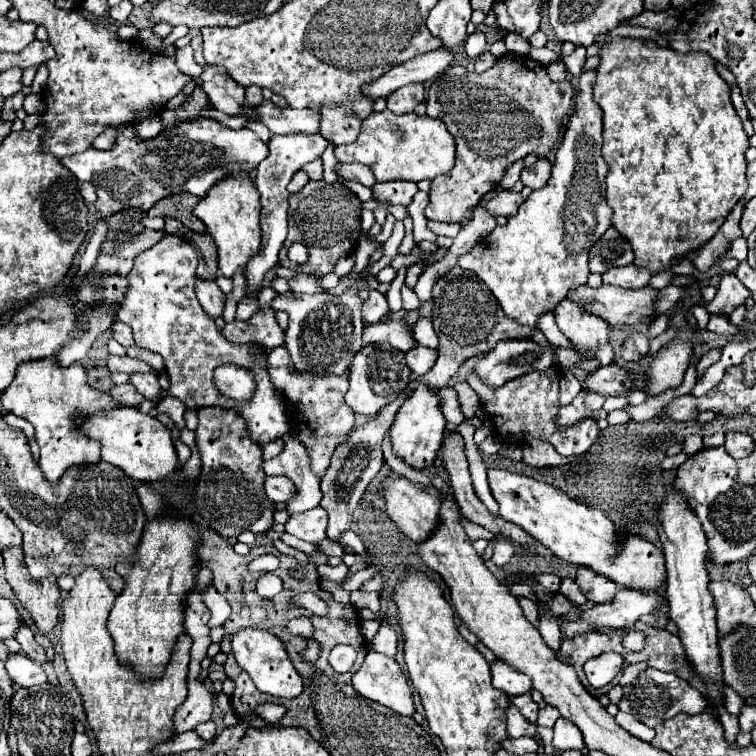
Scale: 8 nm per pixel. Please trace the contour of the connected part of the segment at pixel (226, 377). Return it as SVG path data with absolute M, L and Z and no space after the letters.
M219 365L213 373L215 387L219 393L233 401L249 401L255 393L255 375L251 369L241 369L239 365Z

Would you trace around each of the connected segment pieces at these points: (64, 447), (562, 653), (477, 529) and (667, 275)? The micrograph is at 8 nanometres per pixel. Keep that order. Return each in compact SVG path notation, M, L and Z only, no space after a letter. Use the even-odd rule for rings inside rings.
M47 357L19 365L13 383L1 395L1 407L35 427L35 439L41 447L39 467L43 477L49 479L51 485L57 485L63 473L73 465L89 465L101 459L101 443L89 439L81 431L81 425L89 415L115 409L115 403L107 393L87 385L81 363L61 367L53 357Z
M583 633L573 639L563 639L561 649L557 651L557 657L563 663L569 663L575 667L579 679L583 679L583 665L593 655L601 655L605 651L617 651L624 658L624 665L631 663L634 654L629 654L623 647L623 639L619 635L607 635L605 633Z
M459 511L459 515L461 515L461 525L463 525L463 529L465 529L465 533L467 533L469 541L477 541L477 539L493 541L493 539L495 539L495 537L493 537L487 529L483 529L481 525L473 525L471 521L465 521L465 517L463 517L463 513L461 513L461 511Z
M667 271L653 274L650 278L648 286L656 290L663 289L671 283L673 277L674 274L672 272Z

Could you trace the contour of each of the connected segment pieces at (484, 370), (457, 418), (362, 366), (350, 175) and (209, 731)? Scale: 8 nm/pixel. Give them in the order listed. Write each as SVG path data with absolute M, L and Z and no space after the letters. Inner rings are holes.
M499 341L495 349L481 357L475 369L487 385L499 387L509 379L549 369L555 363L551 345L539 345L535 341Z
M445 387L445 389L439 389L439 397L441 397L441 409L443 409L443 415L445 415L447 423L461 425L465 417L463 417L463 411L461 411L457 391L453 391L451 387Z
M387 343L365 345L357 353L357 357L353 357L351 375L349 375L349 391L345 395L345 401L355 413L377 415L385 405L395 401L407 389L409 375L411 375L411 369L405 365L403 351L393 349Z
M337 163L335 171L337 171L337 175L345 175L345 179L359 181L359 183L363 183L369 189L373 189L373 185L377 183L377 179L373 177L373 171L369 171L367 167L359 165L359 163L347 163L347 165Z
M205 721L205 723L195 727L195 733L205 741L213 741L217 737L217 727L215 727L213 721Z

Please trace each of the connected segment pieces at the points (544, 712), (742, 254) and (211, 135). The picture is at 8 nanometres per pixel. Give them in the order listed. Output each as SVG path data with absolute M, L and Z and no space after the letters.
M545 705L545 707L539 711L539 721L537 721L537 725L543 725L543 727L553 727L557 719L559 719L557 709L555 709L555 707L551 707L551 705Z
M741 237L732 242L730 250L726 254L719 256L716 259L715 264L729 258L734 258L739 262L745 261L748 256L748 251L747 240Z
M195 119L179 123L173 133L157 135L151 141L137 141L131 125L121 125L111 151L89 149L79 155L63 157L61 163L79 179L97 187L97 211L109 217L117 211L141 207L151 209L155 201L187 191L205 197L213 185L231 175L249 175L269 155L267 145L251 129L229 129L215 119Z

